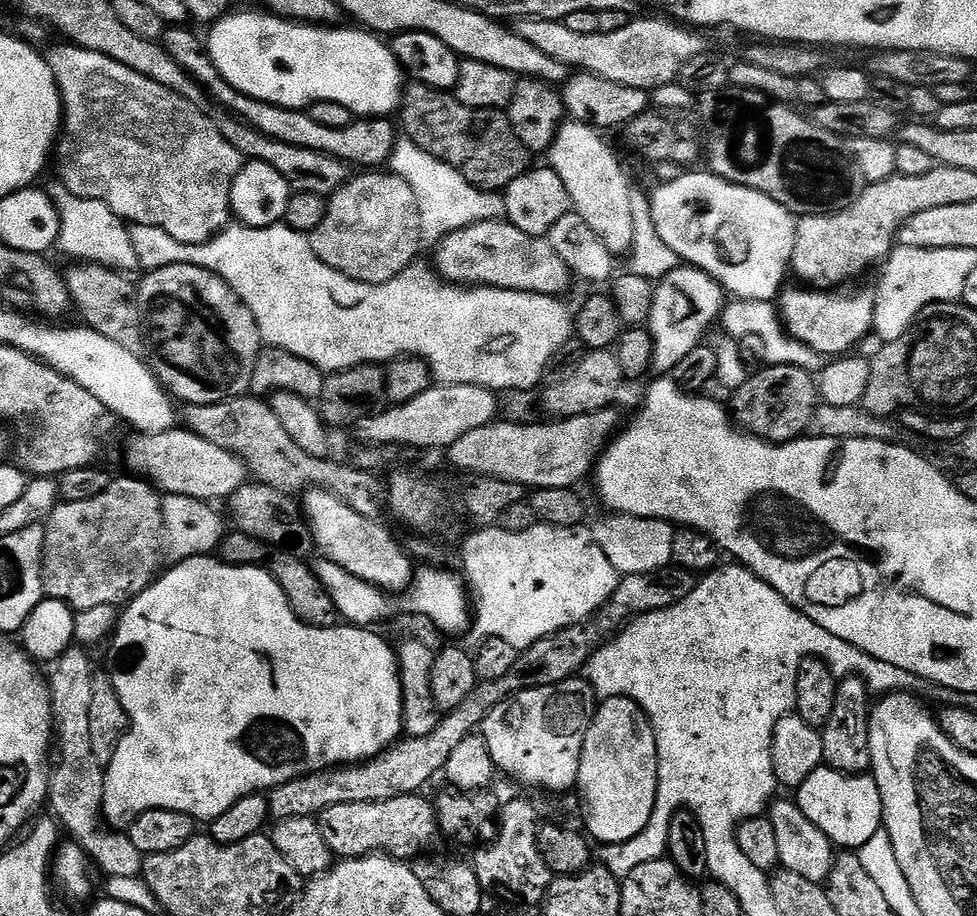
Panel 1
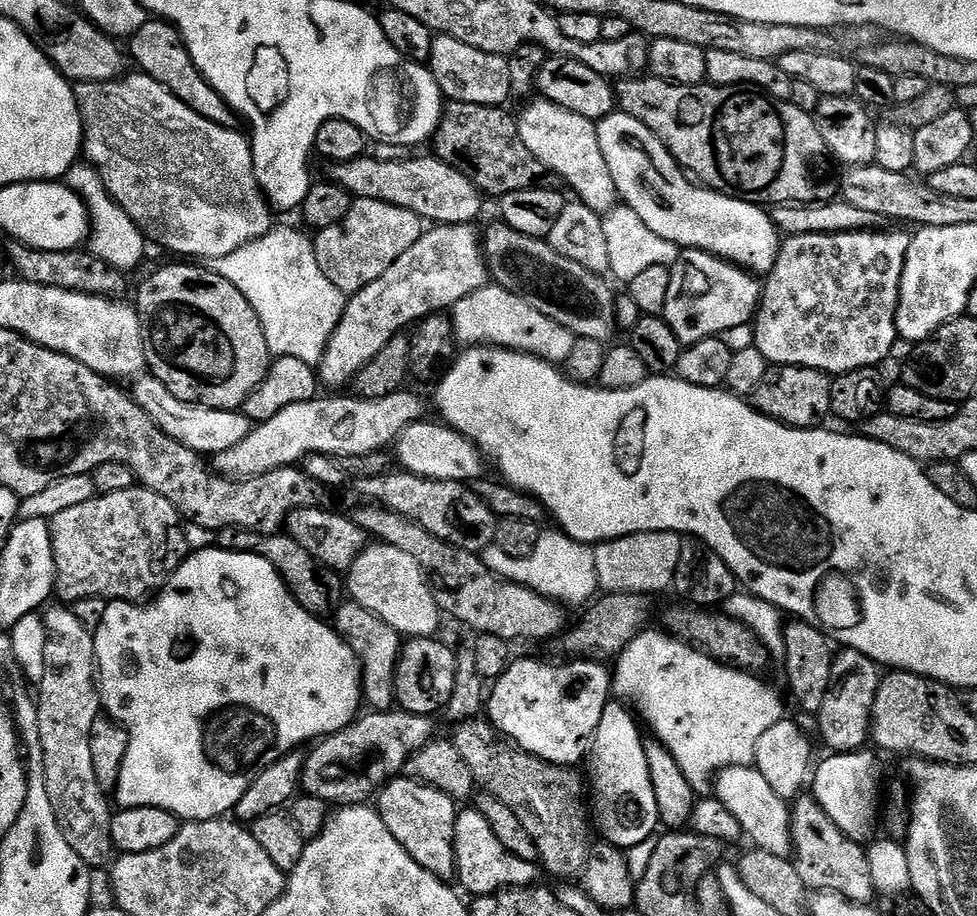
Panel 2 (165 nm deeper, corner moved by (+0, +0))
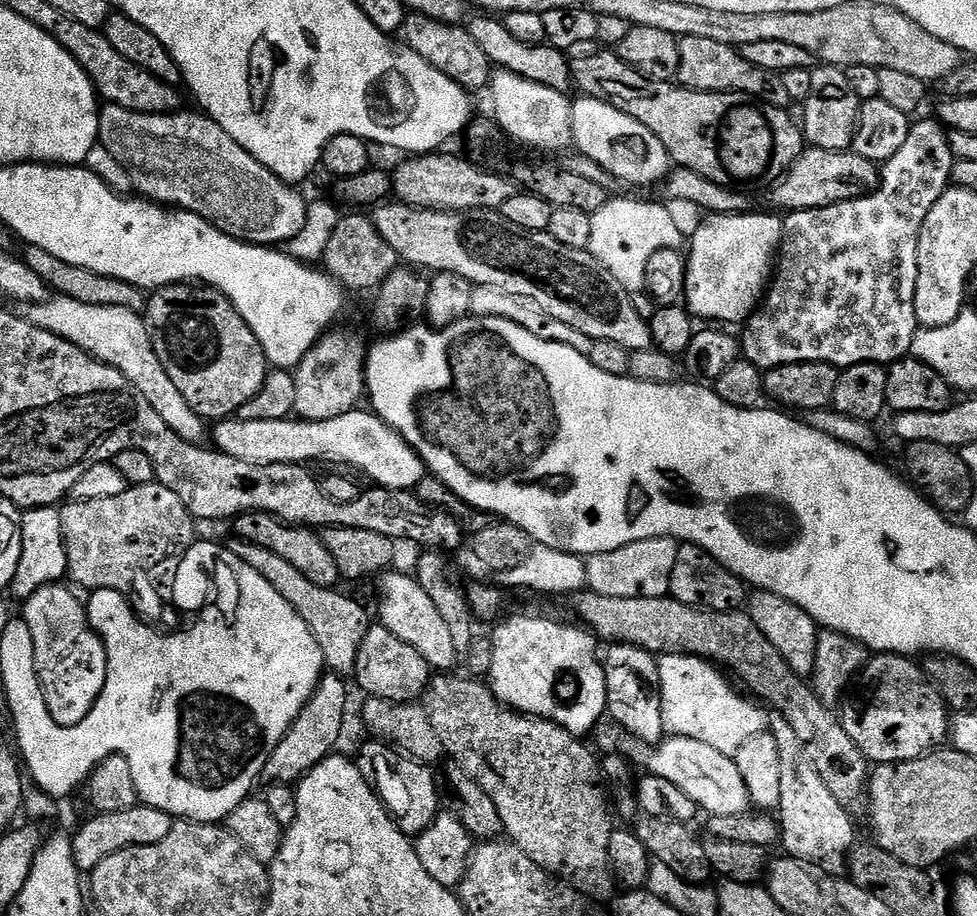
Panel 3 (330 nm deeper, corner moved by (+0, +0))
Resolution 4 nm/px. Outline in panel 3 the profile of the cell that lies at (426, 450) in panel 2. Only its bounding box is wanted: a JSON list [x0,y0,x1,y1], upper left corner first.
[210,410,426,490]

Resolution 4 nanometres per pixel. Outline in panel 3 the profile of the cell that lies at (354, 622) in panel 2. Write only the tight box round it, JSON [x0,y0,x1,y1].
[226,538,370,677]

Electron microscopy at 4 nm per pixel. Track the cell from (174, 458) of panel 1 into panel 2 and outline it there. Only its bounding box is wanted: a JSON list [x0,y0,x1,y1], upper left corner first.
[210,390,424,480]

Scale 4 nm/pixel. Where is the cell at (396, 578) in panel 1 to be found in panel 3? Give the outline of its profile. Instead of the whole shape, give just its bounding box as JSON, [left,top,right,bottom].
[379,570,458,670]

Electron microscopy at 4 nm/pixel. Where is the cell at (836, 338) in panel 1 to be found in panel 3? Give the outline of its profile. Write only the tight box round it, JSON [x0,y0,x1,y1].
[742,118,954,370]

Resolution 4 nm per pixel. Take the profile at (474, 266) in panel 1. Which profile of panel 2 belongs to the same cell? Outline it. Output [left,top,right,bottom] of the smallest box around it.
[318,224,489,390]

